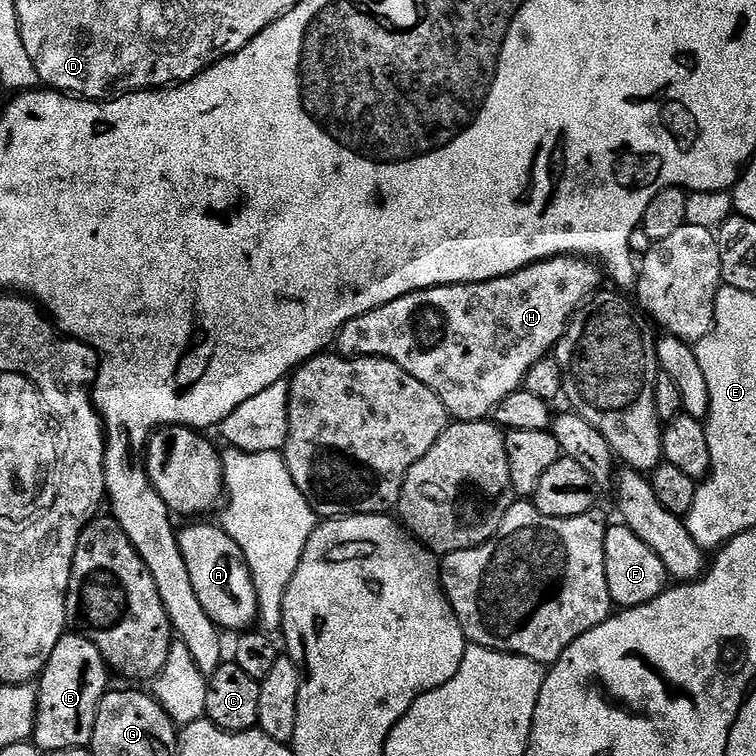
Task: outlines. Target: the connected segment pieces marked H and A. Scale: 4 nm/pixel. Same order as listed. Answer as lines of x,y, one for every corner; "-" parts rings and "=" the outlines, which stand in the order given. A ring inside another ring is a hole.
556,256
553,260
543,260
537,264
526,266
509,276
494,278
486,282
439,284
436,288
423,288
421,292
411,292
394,302
382,305
381,308
370,310
365,316
360,316
357,320
346,322
346,326
342,326
342,330
336,336
334,348
339,355
349,358
357,356
381,356
386,358
390,362
402,366
402,370
406,370
406,374
414,374
414,378
418,378
418,382
430,386
430,390
434,390
434,394
438,394
438,398
442,398
449,417
453,421
482,420
491,417
495,413
496,407
502,402
502,398
510,398
510,394
523,389
526,374
530,374
530,366
534,366
534,362
545,359
555,349
558,341
567,332
568,323
571,322
581,305
589,298
597,295
598,289
601,287
601,285
599,286
600,276
602,280
601,269
591,259
578,256
=
204,522
189,523
192,524
189,528
181,527
176,538
182,562
186,562
186,570
190,574
190,583
194,585
194,594
198,594
202,610
210,614
217,628
251,629
260,612
260,596
256,593
259,592
258,586
250,574
248,560
238,542
226,535
223,527
200,523

